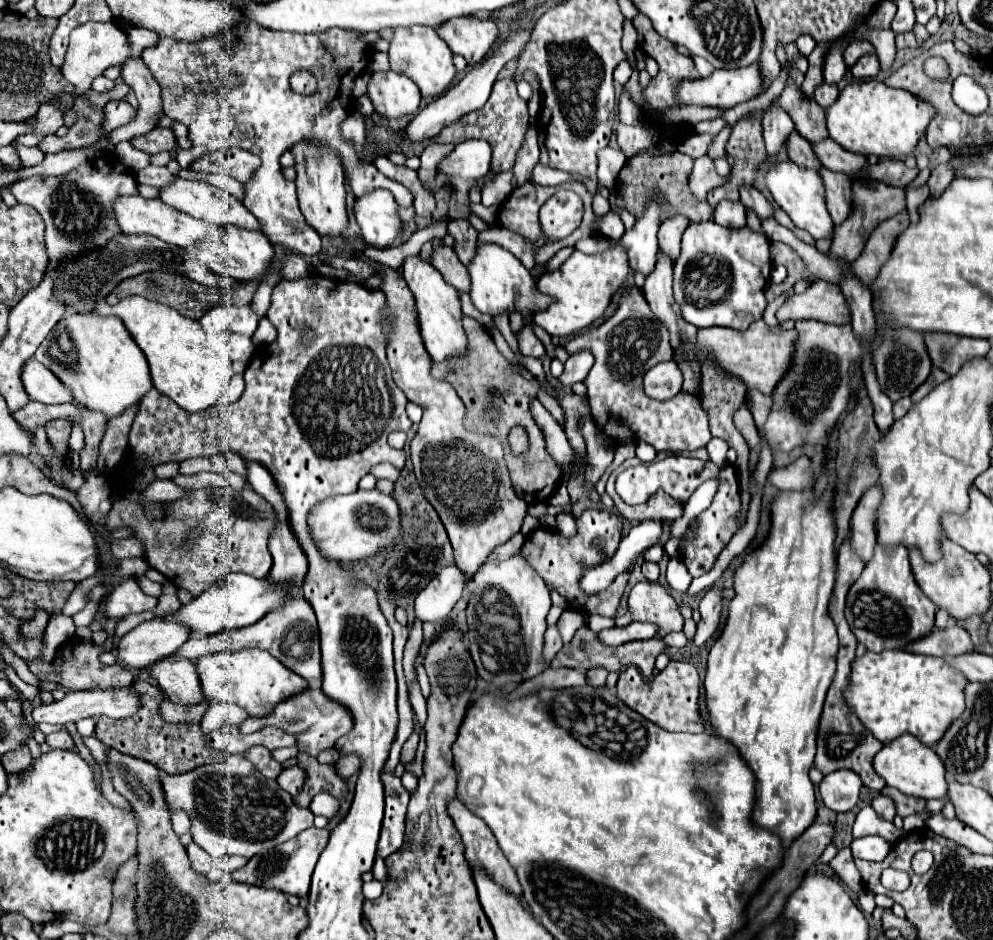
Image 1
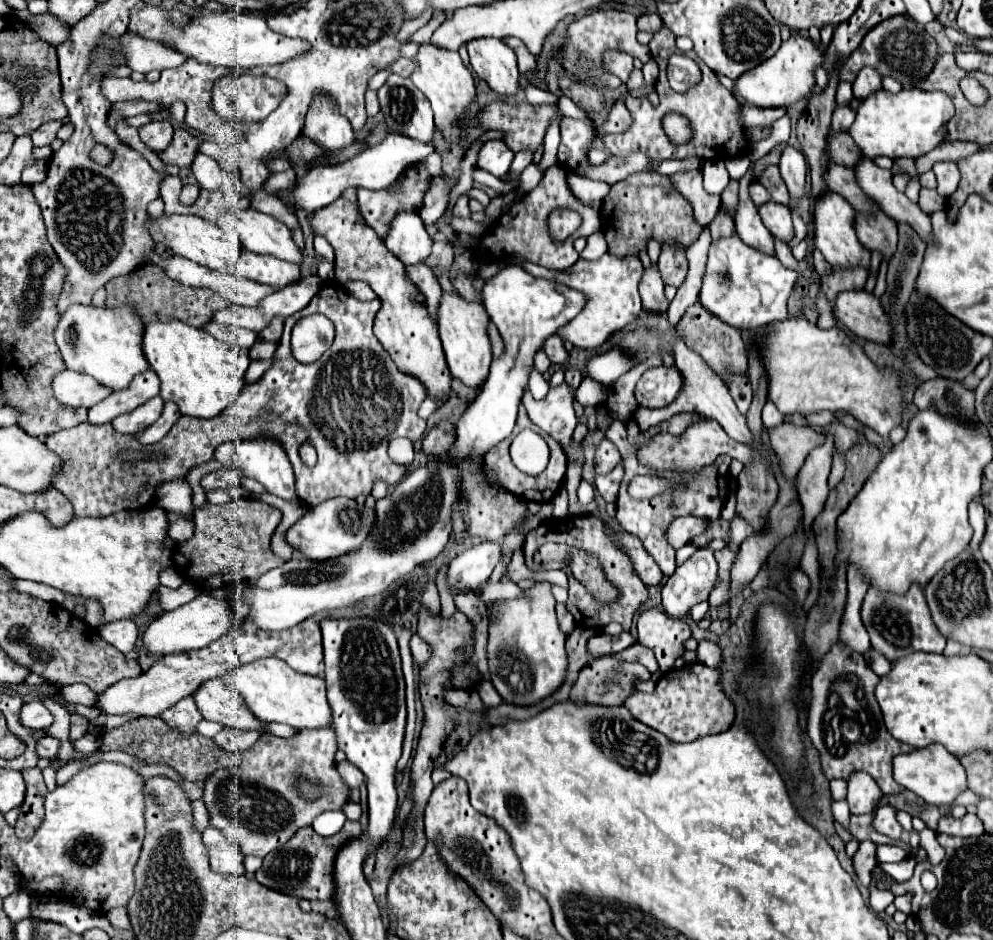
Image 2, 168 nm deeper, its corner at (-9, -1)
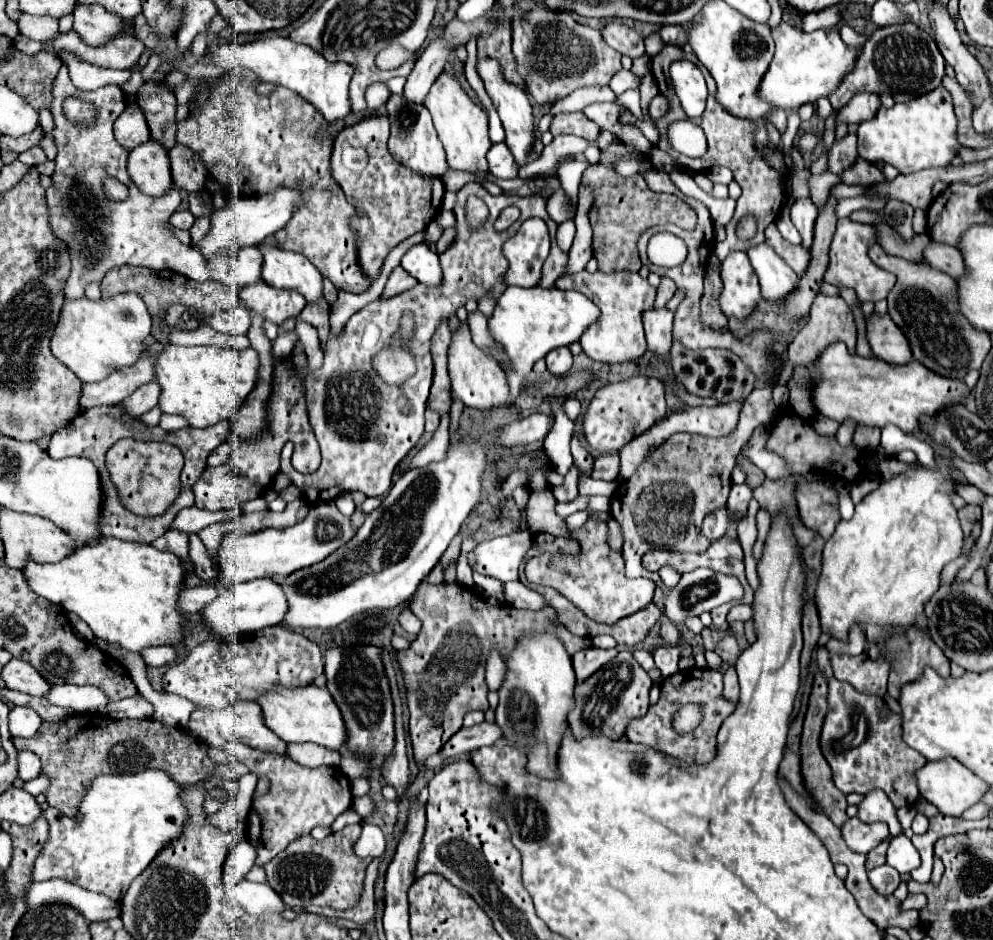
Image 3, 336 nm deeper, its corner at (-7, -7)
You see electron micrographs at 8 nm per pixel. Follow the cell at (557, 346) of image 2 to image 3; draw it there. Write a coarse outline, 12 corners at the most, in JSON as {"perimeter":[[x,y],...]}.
{"perimeter":[[565,346],[545,356],[547,370],[557,376],[567,374],[573,356]]}

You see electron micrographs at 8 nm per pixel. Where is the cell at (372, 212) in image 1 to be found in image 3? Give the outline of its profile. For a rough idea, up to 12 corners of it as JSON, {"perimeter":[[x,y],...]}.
{"perimeter":[[413,244],[401,266],[421,284],[441,282],[439,256]]}

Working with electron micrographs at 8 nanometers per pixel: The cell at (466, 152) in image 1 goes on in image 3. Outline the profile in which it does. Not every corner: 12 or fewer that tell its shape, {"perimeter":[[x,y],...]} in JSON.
{"perimeter":[[505,142],[487,152],[495,178],[515,178],[517,164]]}

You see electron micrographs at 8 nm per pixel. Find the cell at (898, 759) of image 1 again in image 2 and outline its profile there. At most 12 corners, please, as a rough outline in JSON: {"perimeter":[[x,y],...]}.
{"perimeter":[[941,744],[901,754],[893,776],[935,806],[967,790],[959,758]]}

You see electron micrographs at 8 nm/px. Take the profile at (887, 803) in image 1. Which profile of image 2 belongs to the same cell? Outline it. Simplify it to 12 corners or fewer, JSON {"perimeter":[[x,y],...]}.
{"perimeter":[[879,806],[871,822],[873,830],[899,840],[903,828],[895,808]]}

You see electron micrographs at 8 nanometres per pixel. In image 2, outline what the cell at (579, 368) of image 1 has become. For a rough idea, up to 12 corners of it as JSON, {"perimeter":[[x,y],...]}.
{"perimeter":[[527,386],[523,404],[531,422],[565,448],[567,460],[579,462],[571,444],[577,418],[573,392],[551,388],[539,402]]}

